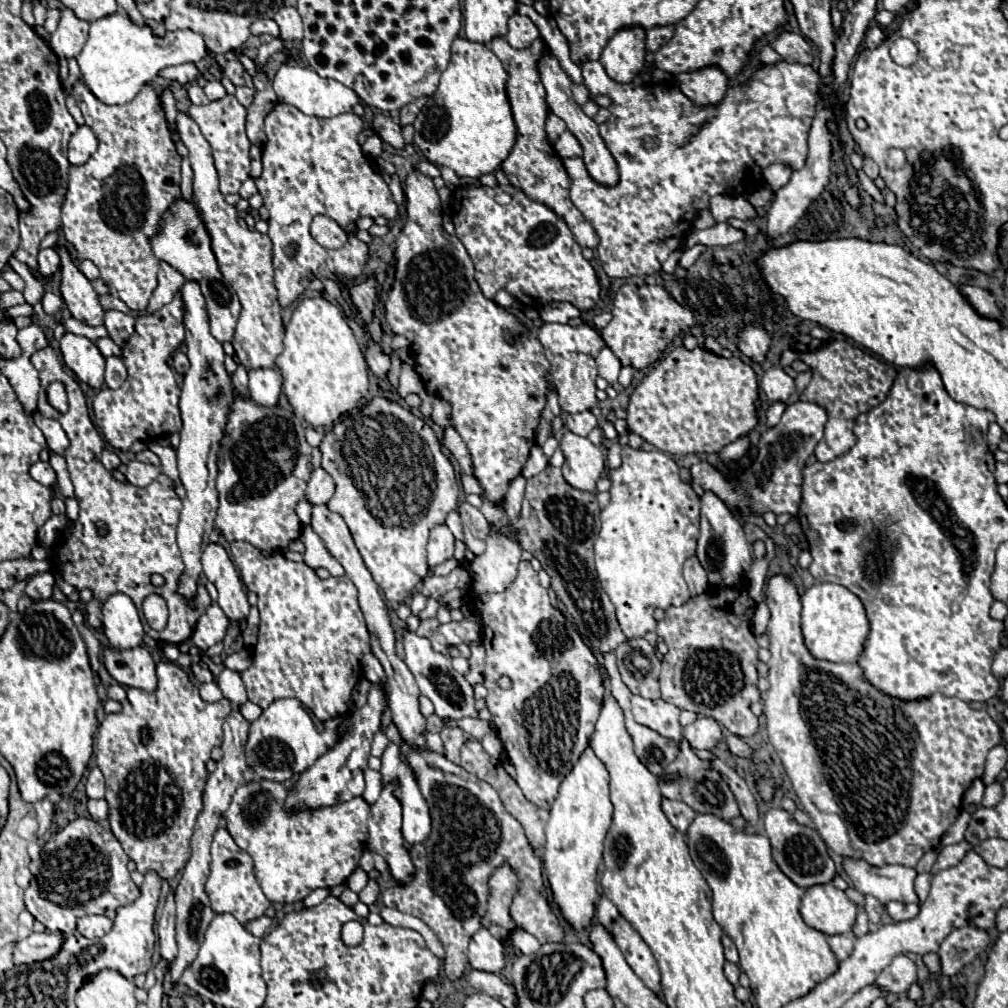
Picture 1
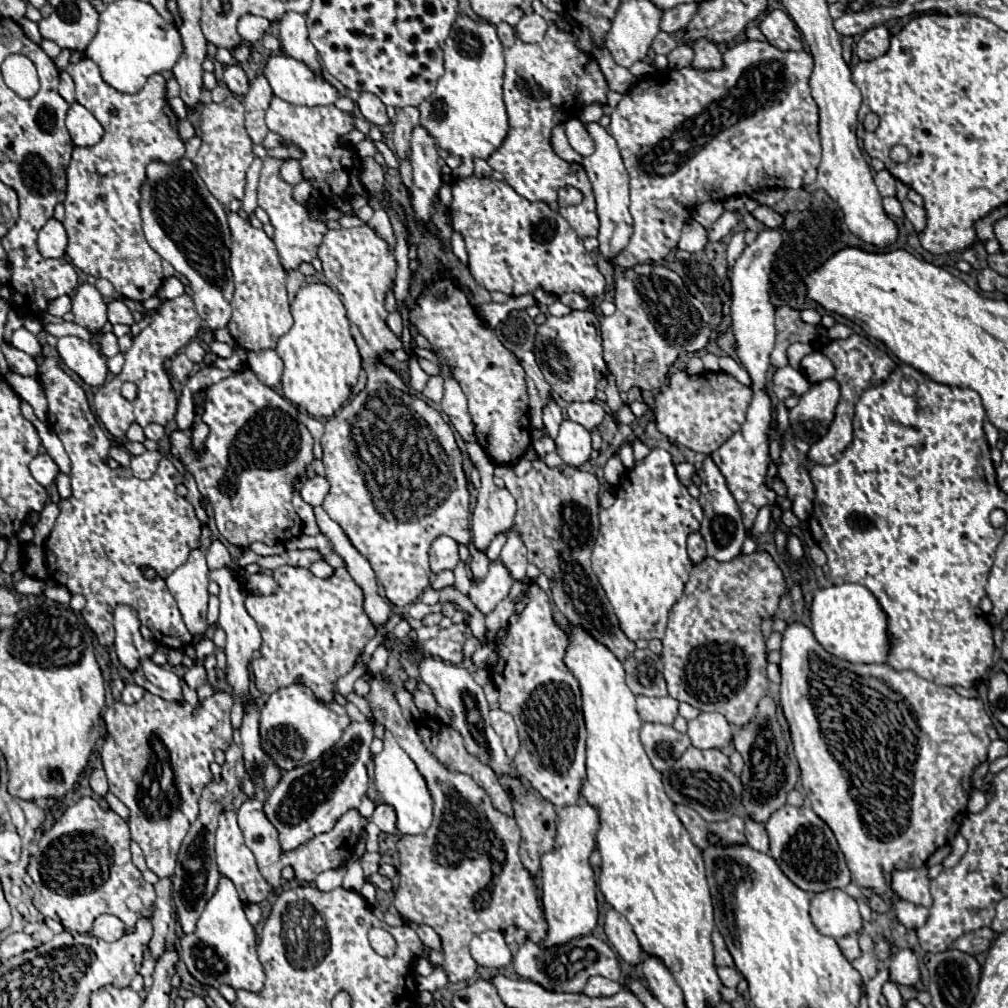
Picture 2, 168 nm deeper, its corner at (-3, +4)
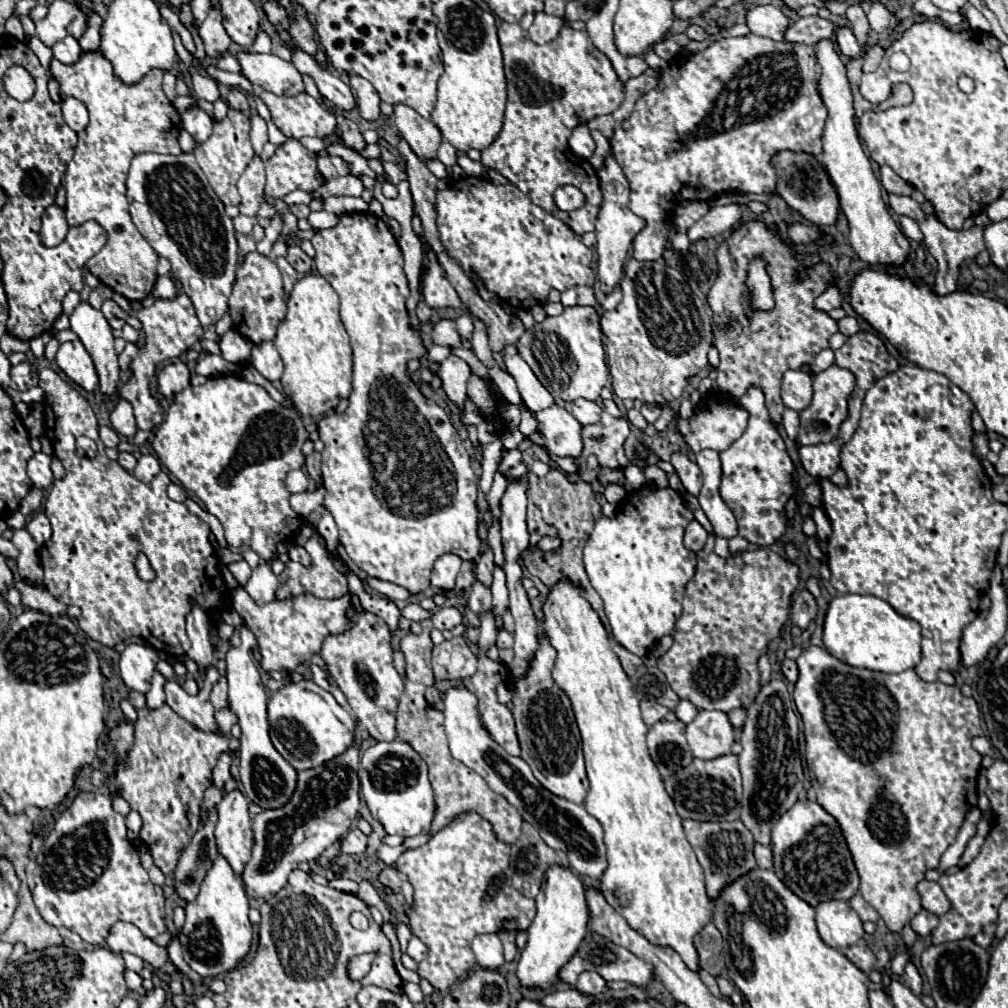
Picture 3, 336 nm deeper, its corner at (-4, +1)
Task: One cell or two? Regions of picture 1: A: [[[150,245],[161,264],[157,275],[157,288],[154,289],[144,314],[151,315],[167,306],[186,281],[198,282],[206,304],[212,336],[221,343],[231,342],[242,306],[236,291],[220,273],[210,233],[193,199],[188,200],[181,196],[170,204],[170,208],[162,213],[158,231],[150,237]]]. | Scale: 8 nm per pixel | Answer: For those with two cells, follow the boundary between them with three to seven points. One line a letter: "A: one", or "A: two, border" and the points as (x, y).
A: two, border (161, 262), (169, 263), (187, 280)

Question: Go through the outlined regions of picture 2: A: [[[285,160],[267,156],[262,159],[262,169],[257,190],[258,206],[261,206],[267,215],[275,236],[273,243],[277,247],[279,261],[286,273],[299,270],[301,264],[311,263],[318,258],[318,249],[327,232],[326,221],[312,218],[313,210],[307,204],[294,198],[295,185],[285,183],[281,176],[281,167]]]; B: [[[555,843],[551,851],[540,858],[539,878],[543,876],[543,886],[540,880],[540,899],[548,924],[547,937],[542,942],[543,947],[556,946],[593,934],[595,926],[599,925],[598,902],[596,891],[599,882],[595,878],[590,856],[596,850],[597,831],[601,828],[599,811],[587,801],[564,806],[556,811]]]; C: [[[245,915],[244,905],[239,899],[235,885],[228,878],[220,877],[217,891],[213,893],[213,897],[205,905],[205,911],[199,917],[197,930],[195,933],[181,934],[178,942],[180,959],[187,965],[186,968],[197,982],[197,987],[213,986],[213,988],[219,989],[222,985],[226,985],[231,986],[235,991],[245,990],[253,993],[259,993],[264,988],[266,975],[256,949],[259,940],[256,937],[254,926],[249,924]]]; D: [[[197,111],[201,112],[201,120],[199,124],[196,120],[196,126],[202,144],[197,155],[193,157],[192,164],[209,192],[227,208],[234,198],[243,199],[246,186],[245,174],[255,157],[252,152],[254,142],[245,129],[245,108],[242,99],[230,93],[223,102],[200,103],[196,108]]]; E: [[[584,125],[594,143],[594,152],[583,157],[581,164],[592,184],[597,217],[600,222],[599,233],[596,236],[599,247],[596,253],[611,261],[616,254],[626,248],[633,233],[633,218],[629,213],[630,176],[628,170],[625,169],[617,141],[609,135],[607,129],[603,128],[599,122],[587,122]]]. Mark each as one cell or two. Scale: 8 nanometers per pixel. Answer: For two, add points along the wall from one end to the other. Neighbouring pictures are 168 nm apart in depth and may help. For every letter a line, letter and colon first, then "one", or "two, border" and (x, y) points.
A: one
B: one
C: one
D: one
E: one

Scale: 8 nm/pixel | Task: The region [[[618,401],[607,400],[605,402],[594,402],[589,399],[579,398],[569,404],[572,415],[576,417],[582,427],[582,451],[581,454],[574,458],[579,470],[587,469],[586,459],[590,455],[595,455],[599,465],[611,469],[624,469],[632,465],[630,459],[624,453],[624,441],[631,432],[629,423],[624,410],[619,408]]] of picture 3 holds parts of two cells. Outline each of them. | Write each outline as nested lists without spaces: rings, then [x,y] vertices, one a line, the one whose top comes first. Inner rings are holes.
[[[579,398],[569,404],[569,409],[580,425],[584,426],[598,423],[602,414],[601,406],[600,401],[594,402],[589,399]]]
[[[602,401],[602,414],[598,423],[582,427],[582,451],[574,458],[579,470],[587,469],[586,459],[595,455],[599,465],[611,469],[624,469],[632,465],[624,453],[624,441],[631,432],[624,410],[618,401]]]

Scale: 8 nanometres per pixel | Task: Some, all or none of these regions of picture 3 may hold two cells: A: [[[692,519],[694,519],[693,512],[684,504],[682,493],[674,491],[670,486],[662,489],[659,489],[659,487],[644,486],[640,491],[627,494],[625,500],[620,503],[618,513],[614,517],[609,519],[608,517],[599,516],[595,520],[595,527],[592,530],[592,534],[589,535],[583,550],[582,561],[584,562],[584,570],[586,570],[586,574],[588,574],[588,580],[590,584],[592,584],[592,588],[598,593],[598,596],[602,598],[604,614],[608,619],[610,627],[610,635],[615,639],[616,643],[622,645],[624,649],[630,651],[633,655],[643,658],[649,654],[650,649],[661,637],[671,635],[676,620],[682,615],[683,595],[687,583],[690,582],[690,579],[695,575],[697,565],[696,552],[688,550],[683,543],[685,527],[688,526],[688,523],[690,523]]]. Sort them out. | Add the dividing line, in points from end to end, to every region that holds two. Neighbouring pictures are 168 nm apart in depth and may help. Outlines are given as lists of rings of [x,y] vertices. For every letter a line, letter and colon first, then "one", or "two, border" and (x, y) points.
A: one

